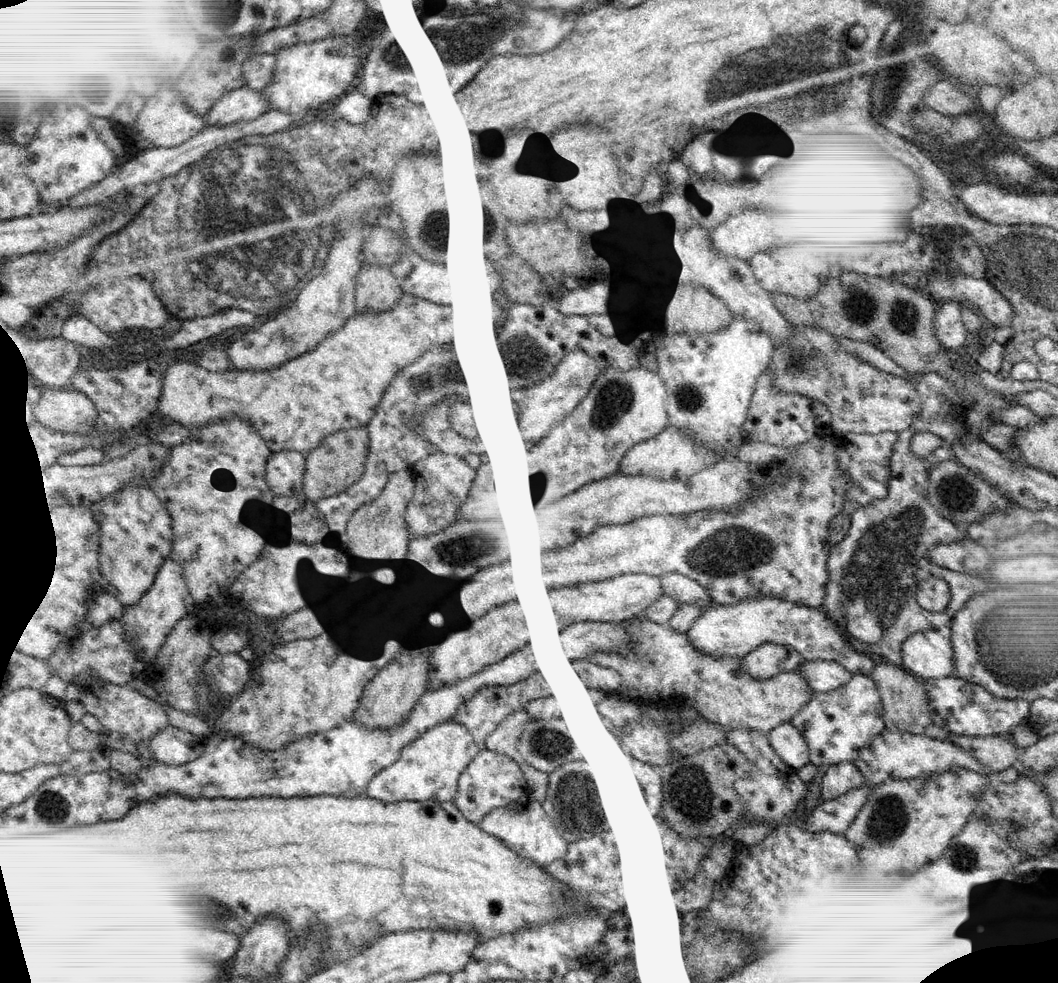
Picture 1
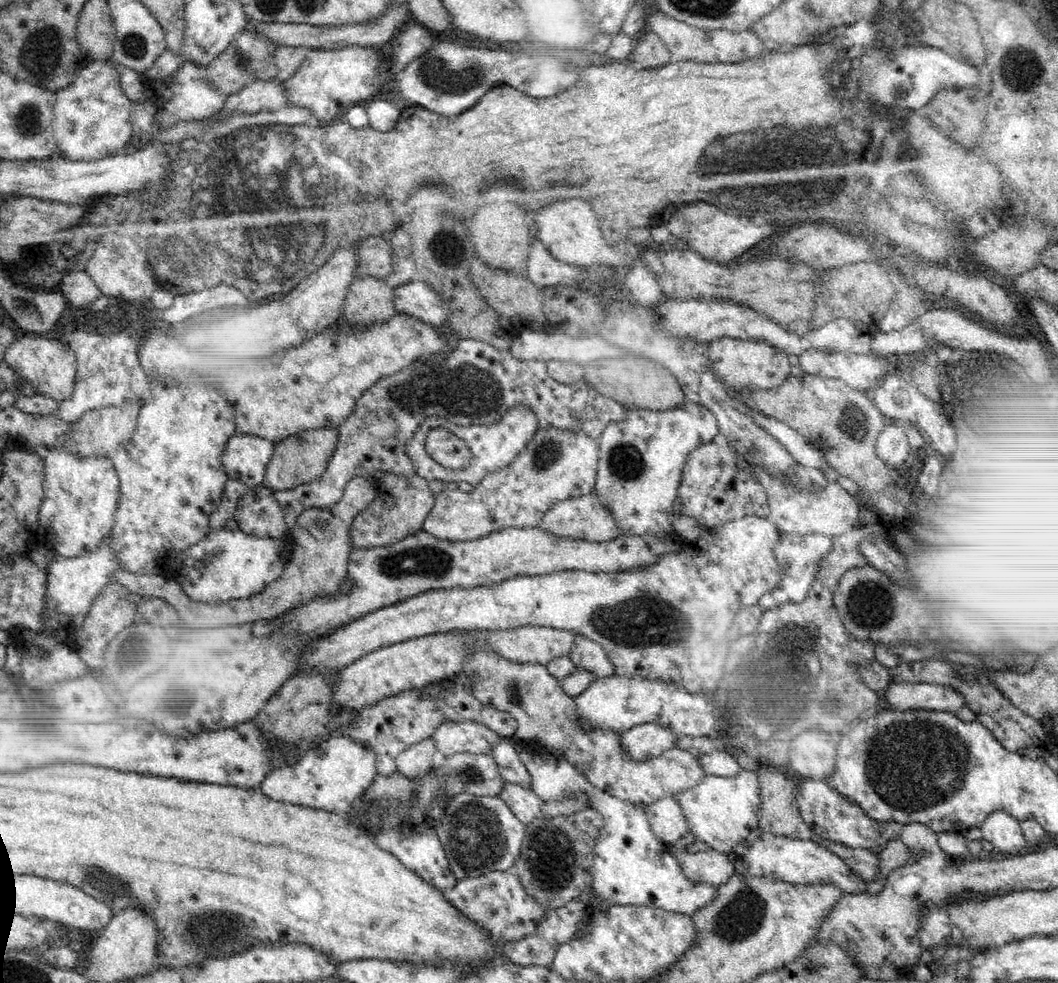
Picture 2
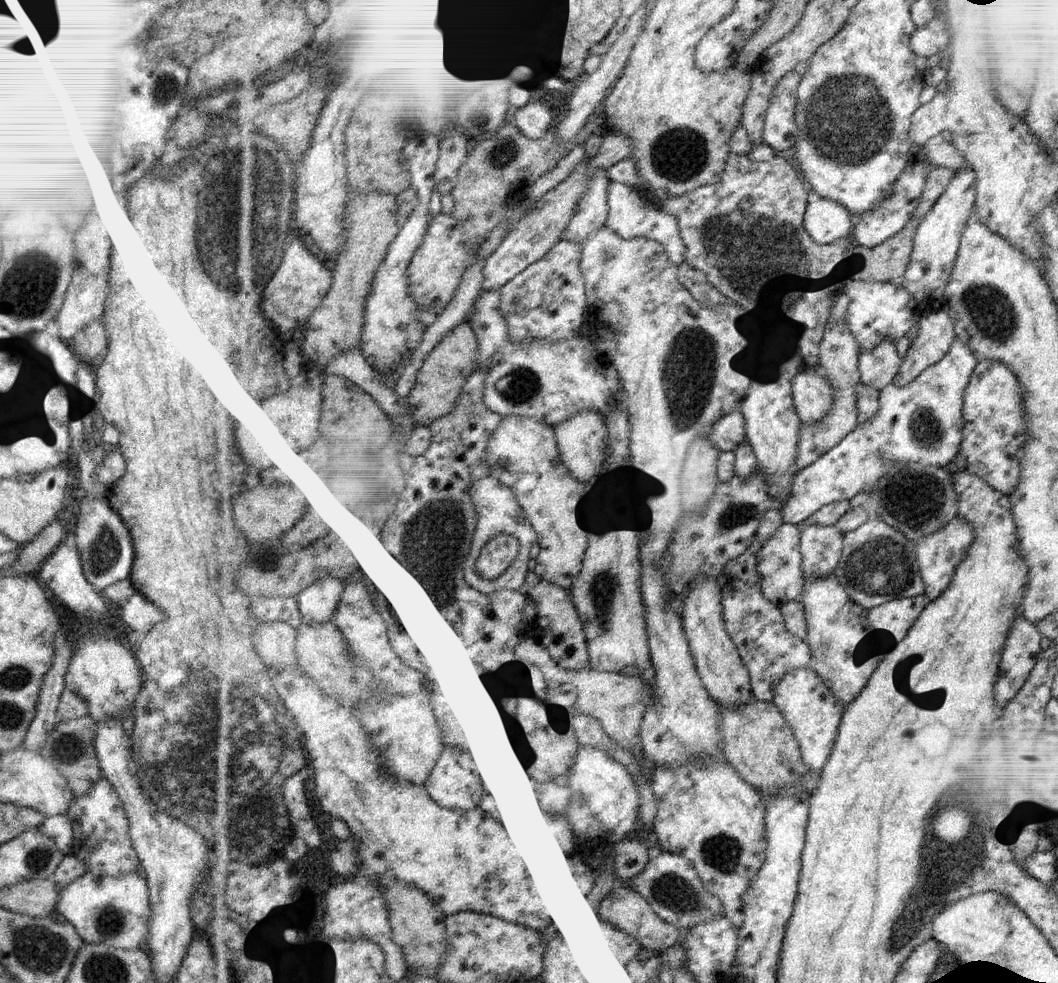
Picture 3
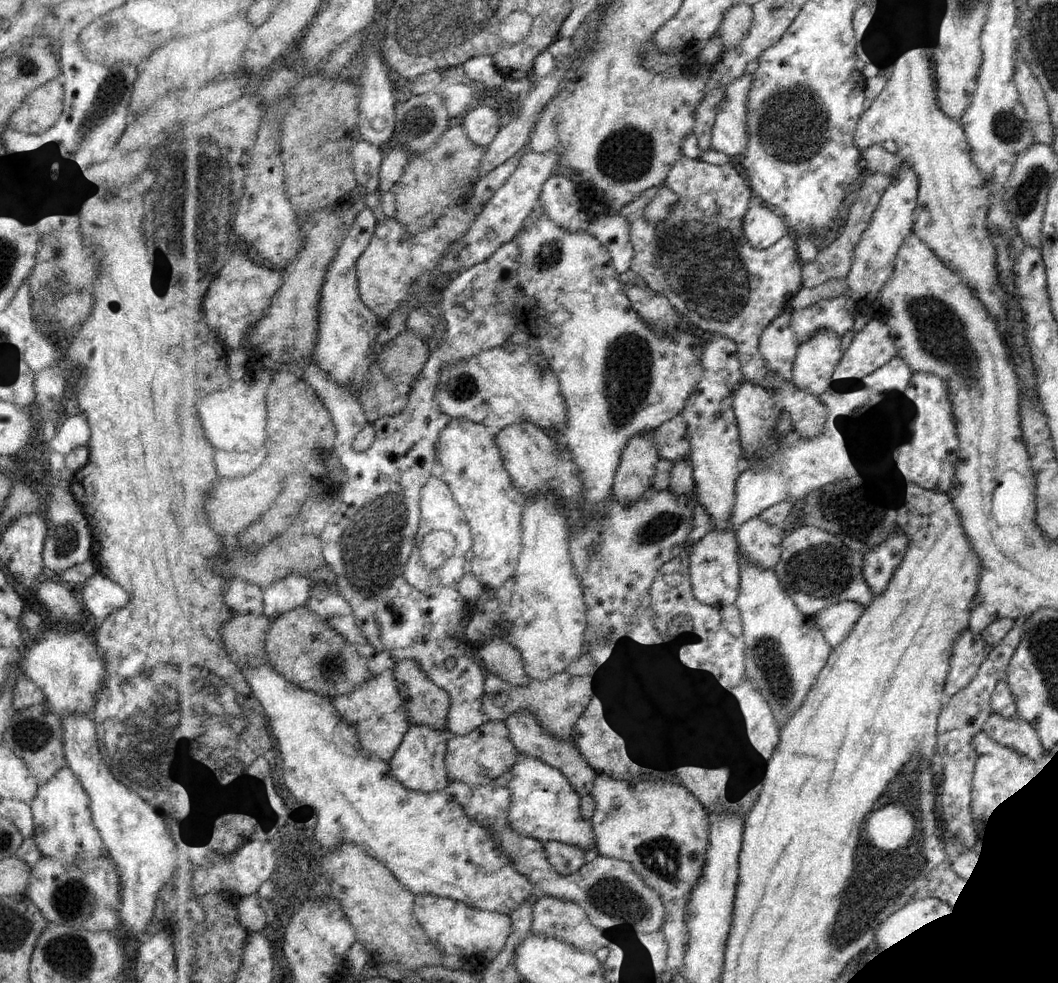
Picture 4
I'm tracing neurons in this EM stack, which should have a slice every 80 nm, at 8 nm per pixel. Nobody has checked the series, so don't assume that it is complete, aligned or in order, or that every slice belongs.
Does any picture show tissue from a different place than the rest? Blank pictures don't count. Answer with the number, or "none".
none

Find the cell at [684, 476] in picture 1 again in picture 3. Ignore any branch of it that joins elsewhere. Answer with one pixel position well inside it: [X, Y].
[583, 441]

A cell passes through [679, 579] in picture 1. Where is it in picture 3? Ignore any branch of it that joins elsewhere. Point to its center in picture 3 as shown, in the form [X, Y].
[728, 435]

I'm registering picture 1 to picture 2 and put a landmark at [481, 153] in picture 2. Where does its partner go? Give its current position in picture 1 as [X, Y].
[486, 122]

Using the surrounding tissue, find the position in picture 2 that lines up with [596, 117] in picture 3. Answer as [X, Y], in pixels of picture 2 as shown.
[901, 518]

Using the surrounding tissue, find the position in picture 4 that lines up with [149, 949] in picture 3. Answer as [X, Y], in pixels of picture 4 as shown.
[111, 929]

